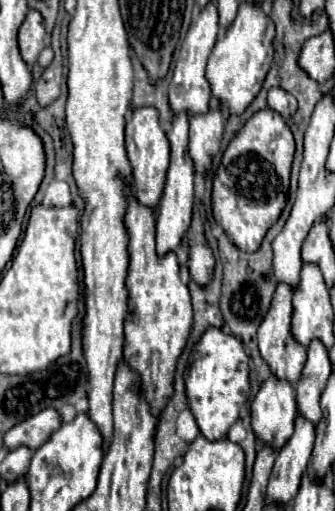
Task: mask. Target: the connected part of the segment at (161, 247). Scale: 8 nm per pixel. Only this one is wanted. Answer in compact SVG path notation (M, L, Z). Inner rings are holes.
M178 114L172 122L172 130L168 134L170 140L170 168L166 176L164 194L160 200L160 214L156 214L156 252L162 258L168 252L174 252L184 238L190 222L192 222L192 206L194 206L194 174L192 174L192 158L188 158L188 116Z

